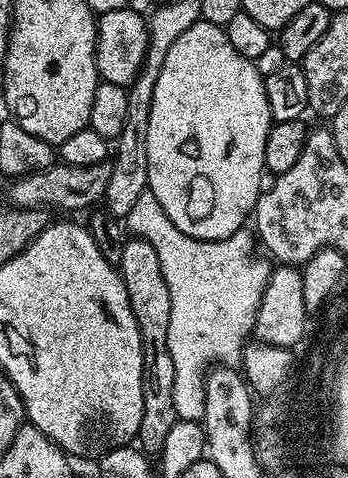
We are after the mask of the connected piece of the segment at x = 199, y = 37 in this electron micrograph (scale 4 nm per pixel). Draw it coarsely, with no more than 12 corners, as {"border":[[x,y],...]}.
{"border":[[225,30],[168,49],[147,188],[188,237],[264,190],[266,81]]}

